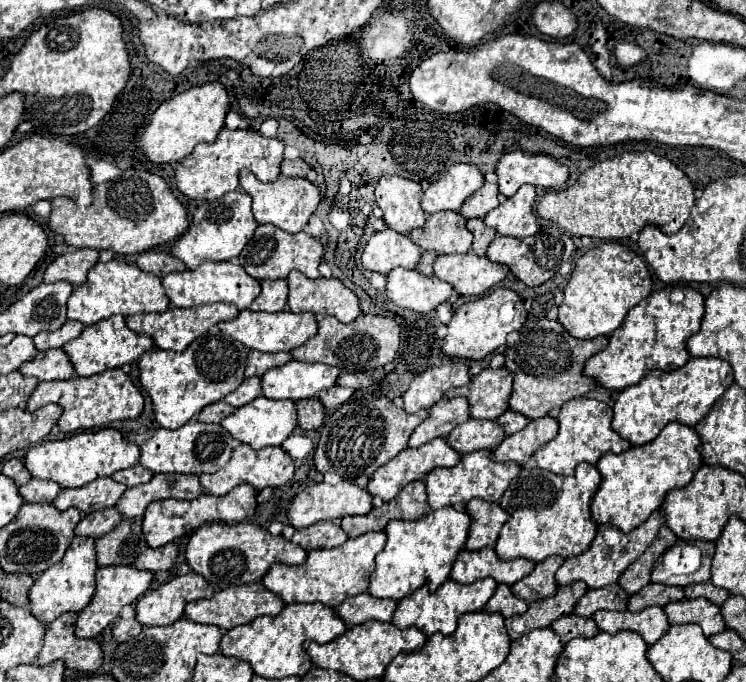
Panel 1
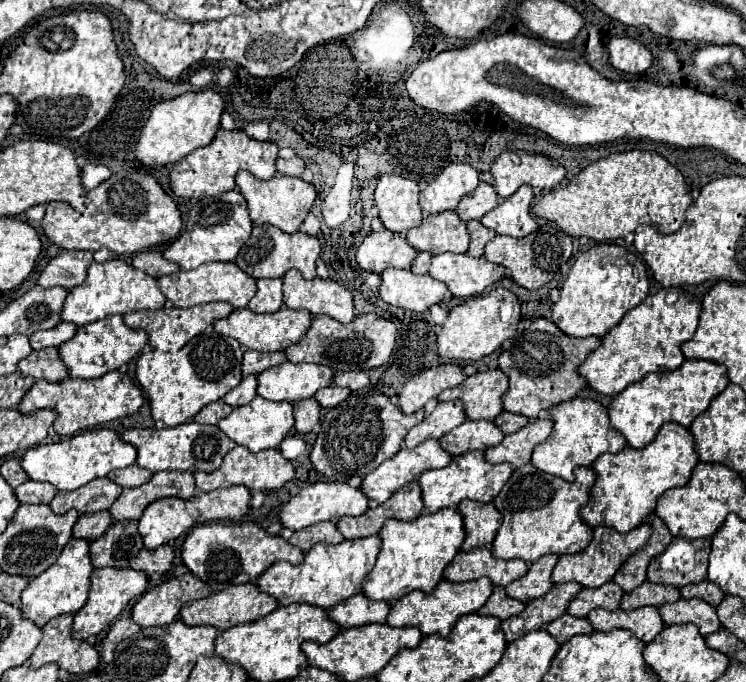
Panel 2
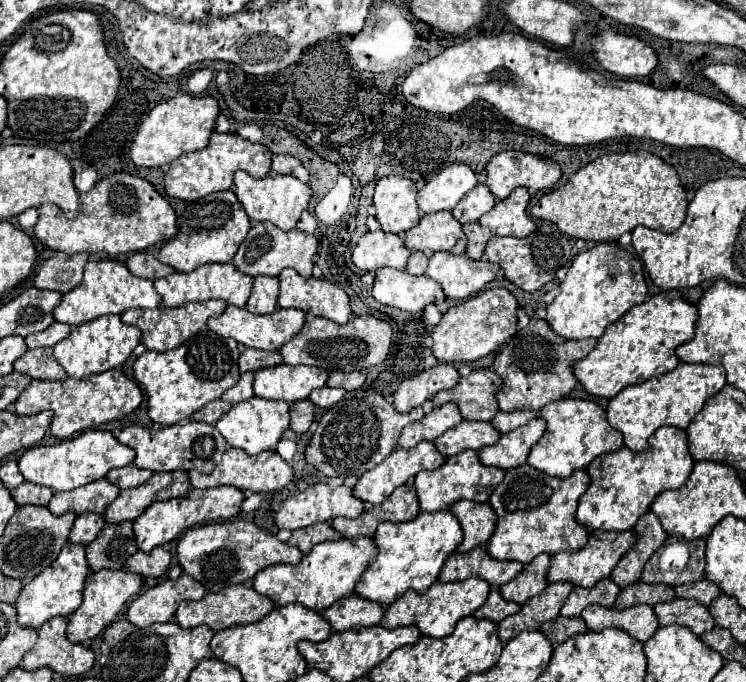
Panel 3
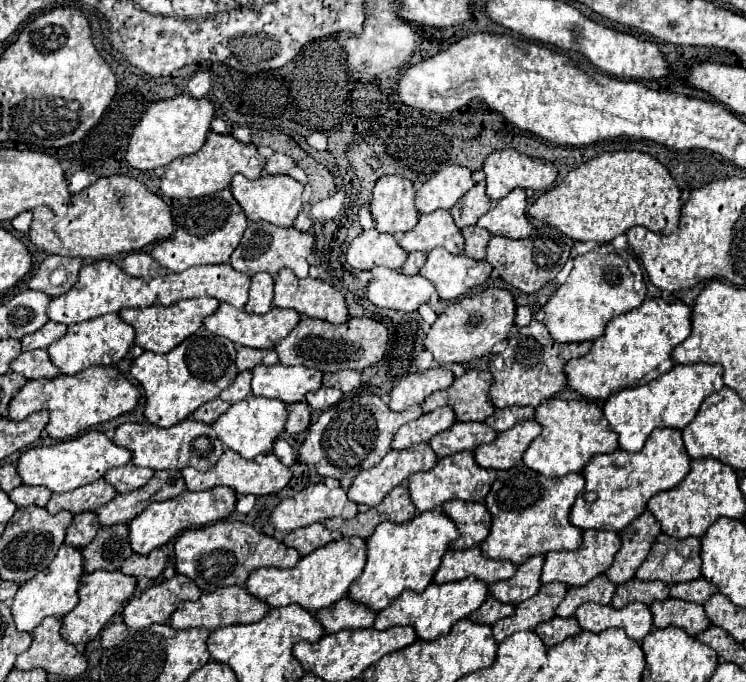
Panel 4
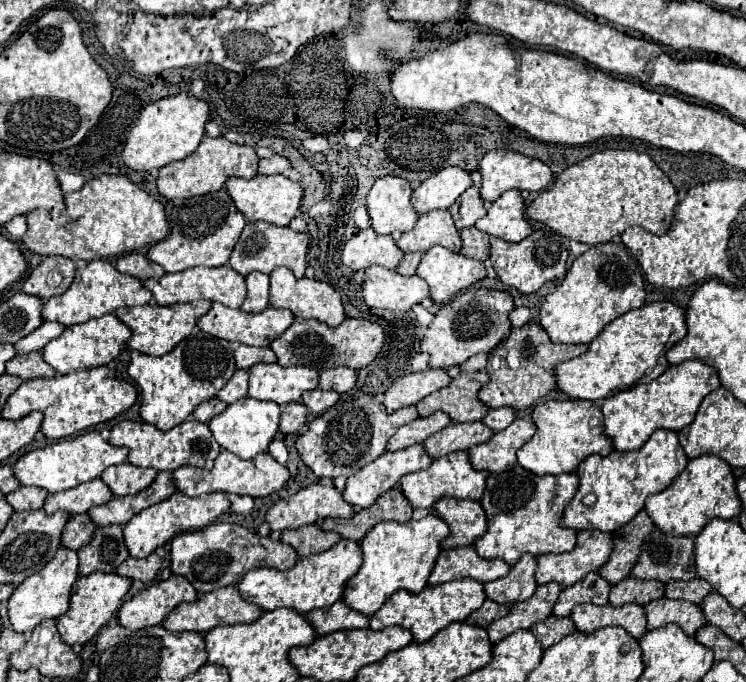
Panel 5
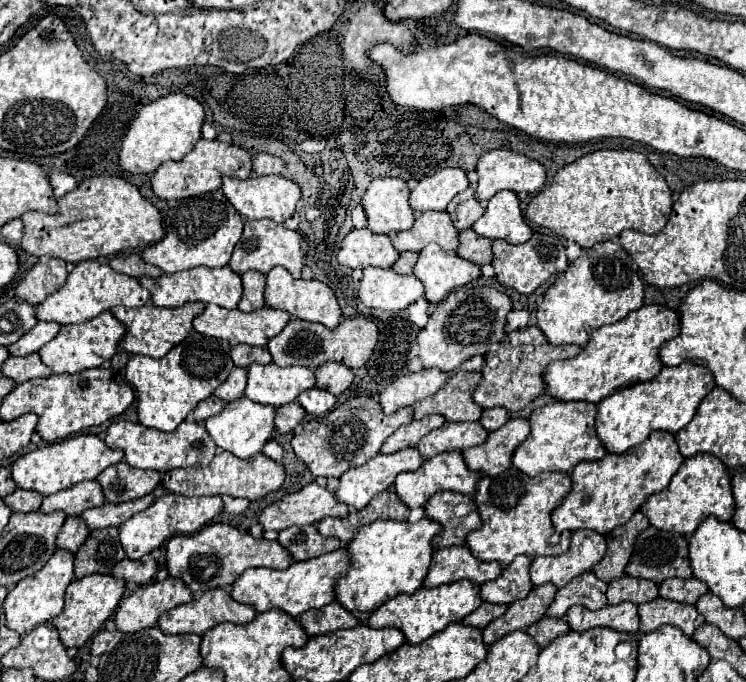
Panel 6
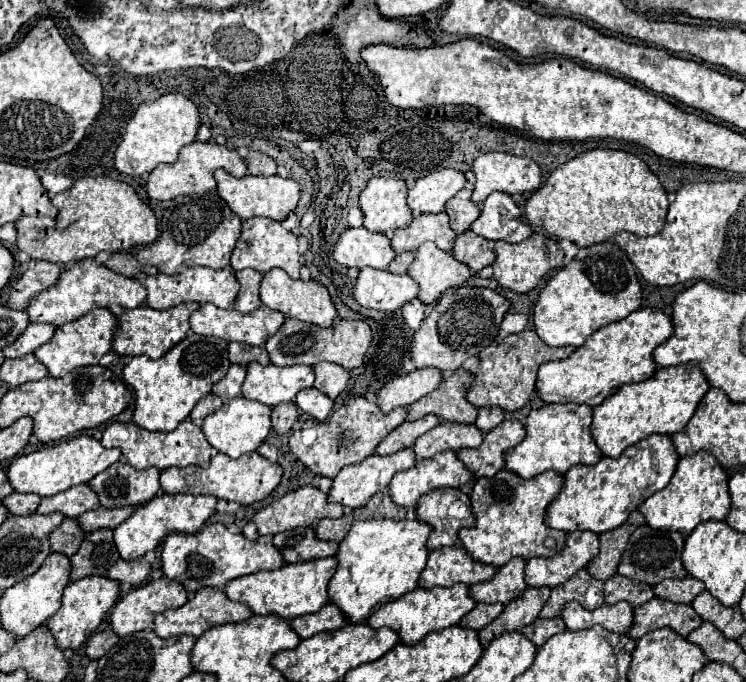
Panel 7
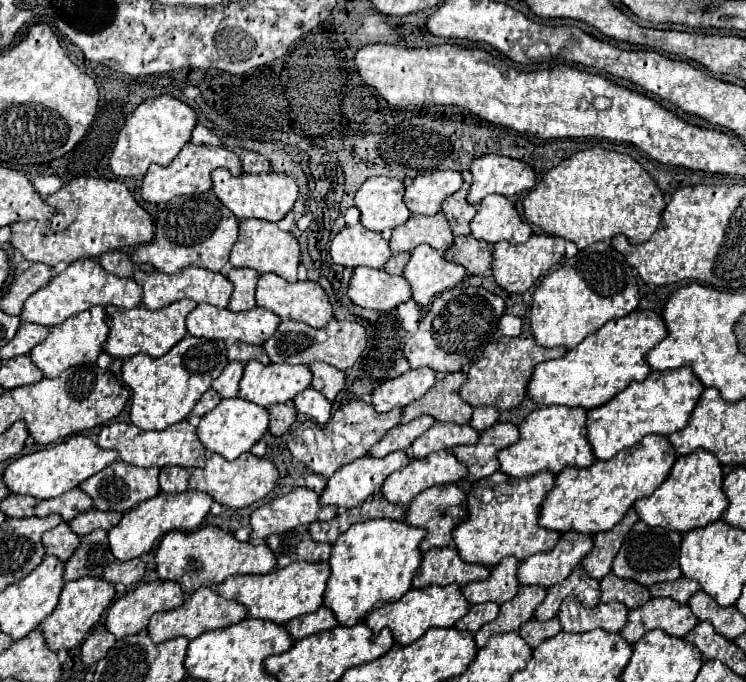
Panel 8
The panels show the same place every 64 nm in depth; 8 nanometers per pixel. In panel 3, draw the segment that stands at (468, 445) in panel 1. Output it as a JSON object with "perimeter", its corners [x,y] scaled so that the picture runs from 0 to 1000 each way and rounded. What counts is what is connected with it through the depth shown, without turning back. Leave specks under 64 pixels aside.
{"perimeter":[[[619,616],[611,628],[595,633],[582,645],[584,657],[595,669],[609,669],[622,660],[646,660],[649,654],[665,651],[670,645],[670,633],[660,628],[657,619],[625,619]]]}

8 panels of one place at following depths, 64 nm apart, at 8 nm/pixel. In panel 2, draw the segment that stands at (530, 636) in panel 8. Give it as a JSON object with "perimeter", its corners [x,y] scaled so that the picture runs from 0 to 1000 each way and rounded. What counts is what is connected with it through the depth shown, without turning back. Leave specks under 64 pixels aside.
{"perimeter":[[[764,900],[745,906],[743,912],[735,915],[732,924],[748,938],[748,944],[761,941],[772,930],[794,930],[796,927],[788,906],[772,906],[772,903],[764,903]]]}

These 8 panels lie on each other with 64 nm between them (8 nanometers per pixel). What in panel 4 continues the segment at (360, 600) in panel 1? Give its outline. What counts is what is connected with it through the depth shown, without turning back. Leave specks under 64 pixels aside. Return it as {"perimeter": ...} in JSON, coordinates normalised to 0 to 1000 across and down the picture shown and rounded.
{"perimeter":[[[458,877],[450,886],[445,886],[442,891],[432,891],[424,897],[424,906],[429,909],[429,915],[434,918],[434,924],[440,930],[464,924],[464,921],[493,921],[501,918],[504,909],[501,894],[496,894],[493,889],[475,883],[472,877]]]}

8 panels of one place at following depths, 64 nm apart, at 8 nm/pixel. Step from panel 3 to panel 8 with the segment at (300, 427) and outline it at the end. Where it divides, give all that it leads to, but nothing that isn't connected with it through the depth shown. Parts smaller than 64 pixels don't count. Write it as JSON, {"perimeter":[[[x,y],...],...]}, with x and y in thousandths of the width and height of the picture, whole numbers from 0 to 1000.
{"perimeter":[[[381,589],[381,592],[370,592],[362,601],[362,625],[359,630],[367,639],[378,639],[389,630],[389,625],[397,619],[397,598],[391,589]]]}

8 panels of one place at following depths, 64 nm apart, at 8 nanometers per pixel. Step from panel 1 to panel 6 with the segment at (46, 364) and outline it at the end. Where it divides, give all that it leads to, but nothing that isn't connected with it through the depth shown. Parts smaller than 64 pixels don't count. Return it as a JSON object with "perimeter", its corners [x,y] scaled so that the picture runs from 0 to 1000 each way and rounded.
{"perimeter":[[[51,516],[38,522],[13,522],[3,537],[3,551],[27,560],[43,557],[43,554],[64,554],[70,545],[62,540],[62,534],[54,528]]]}

